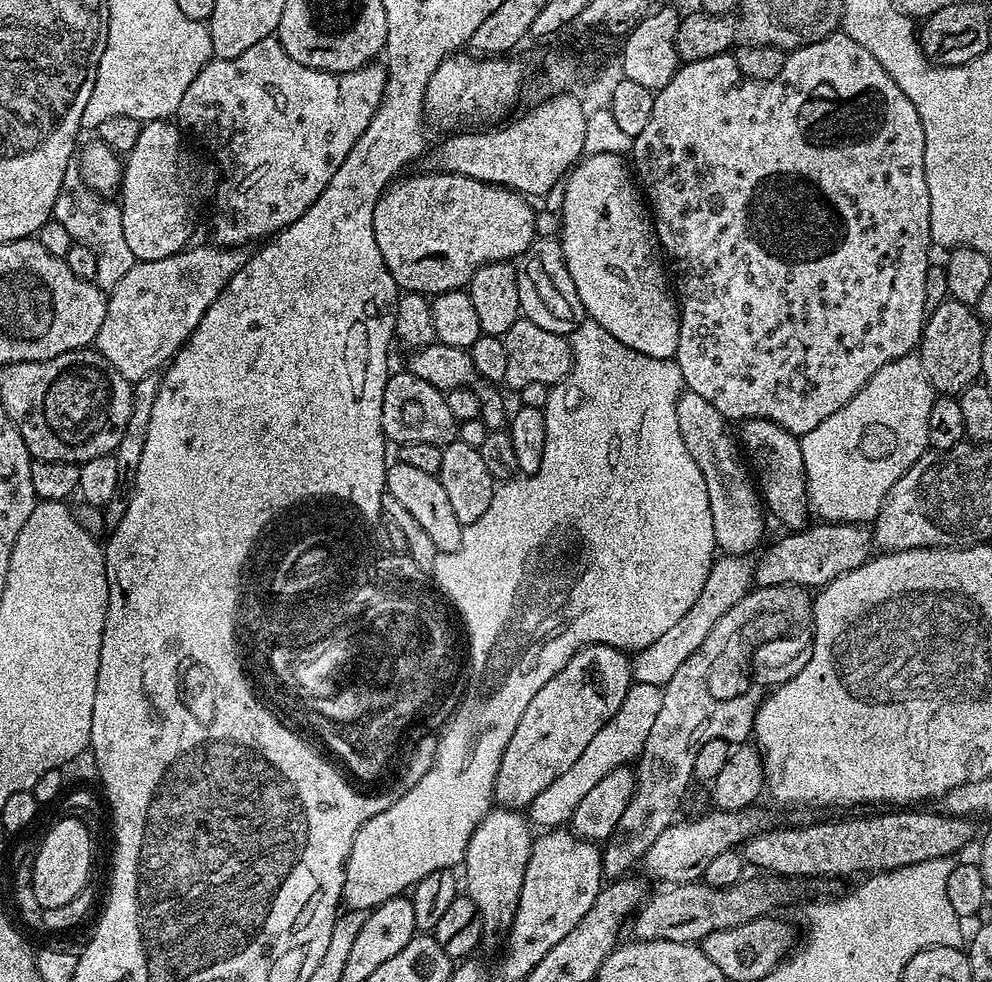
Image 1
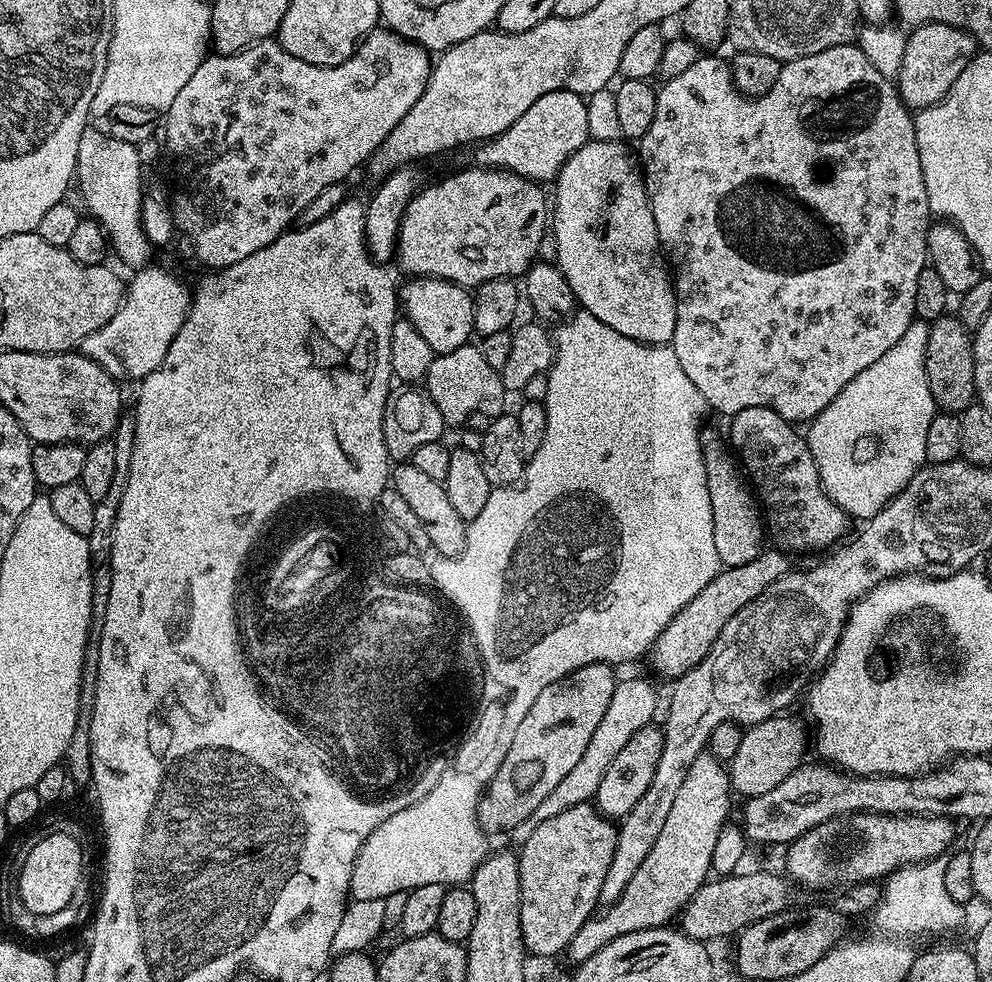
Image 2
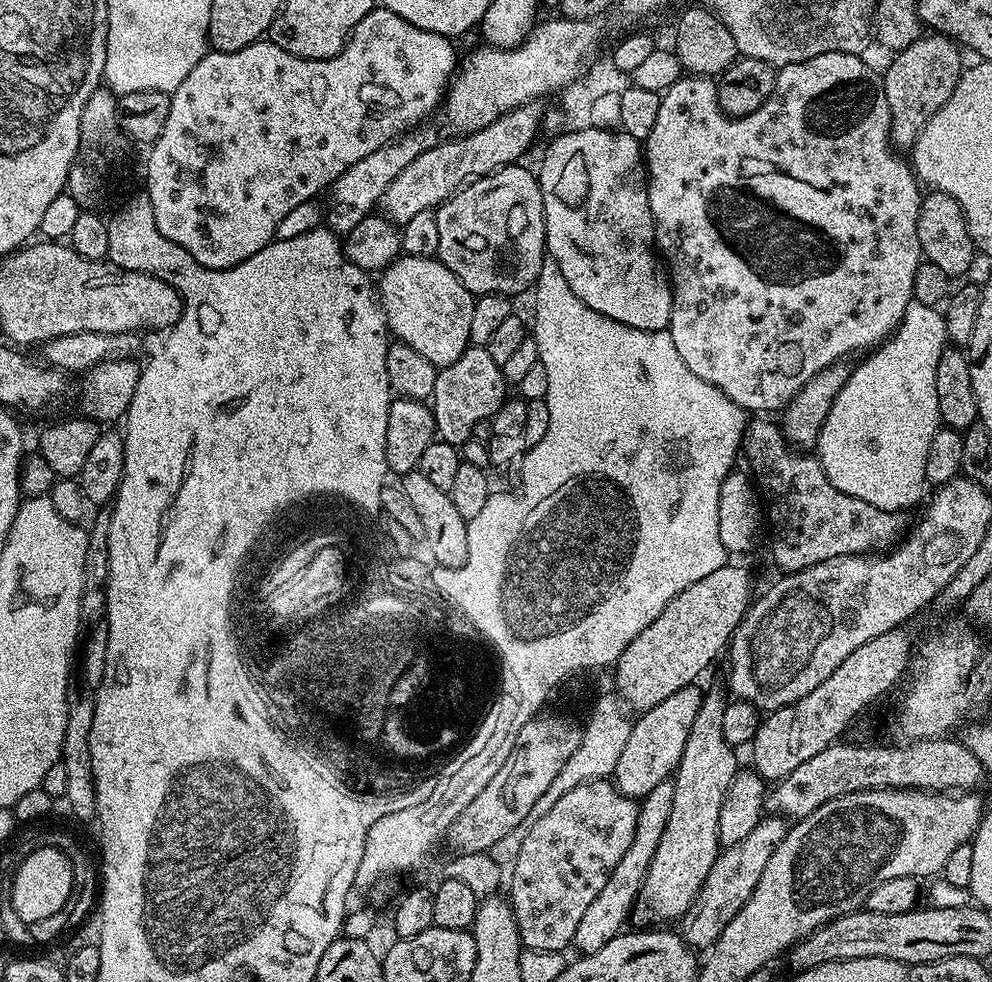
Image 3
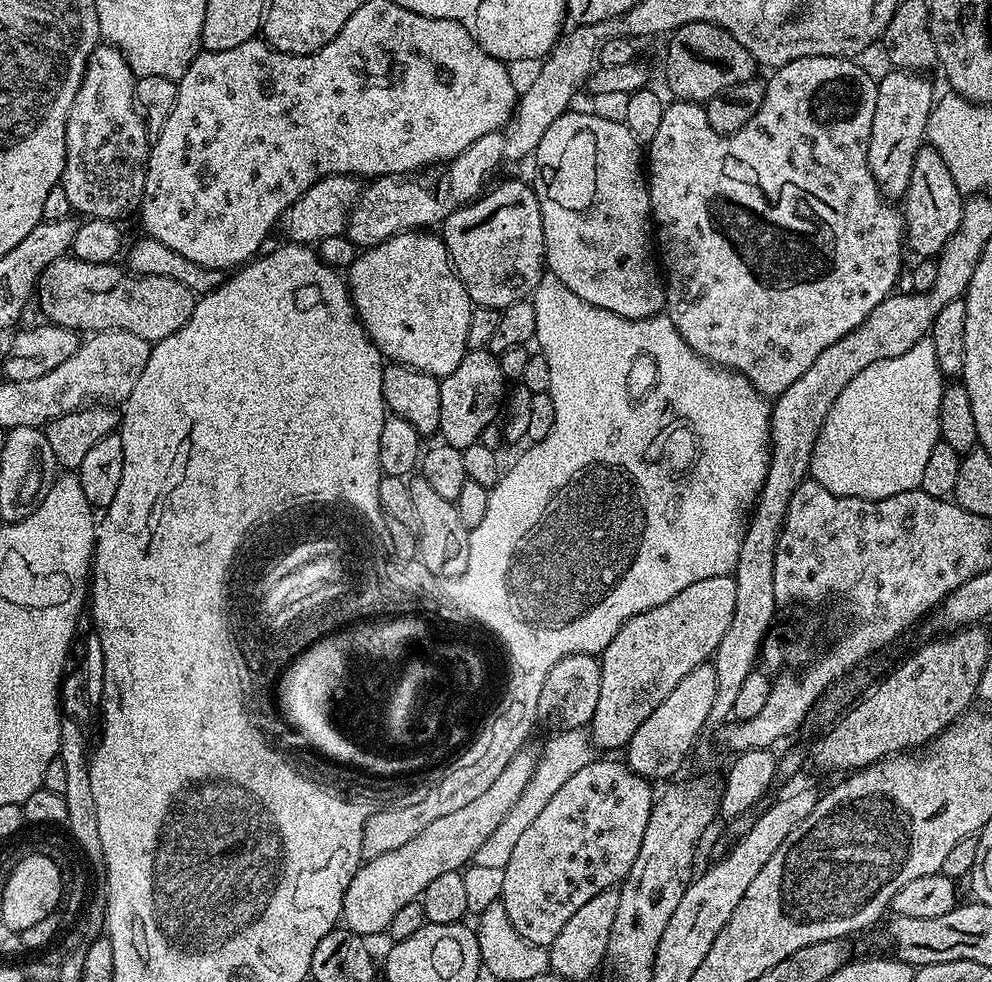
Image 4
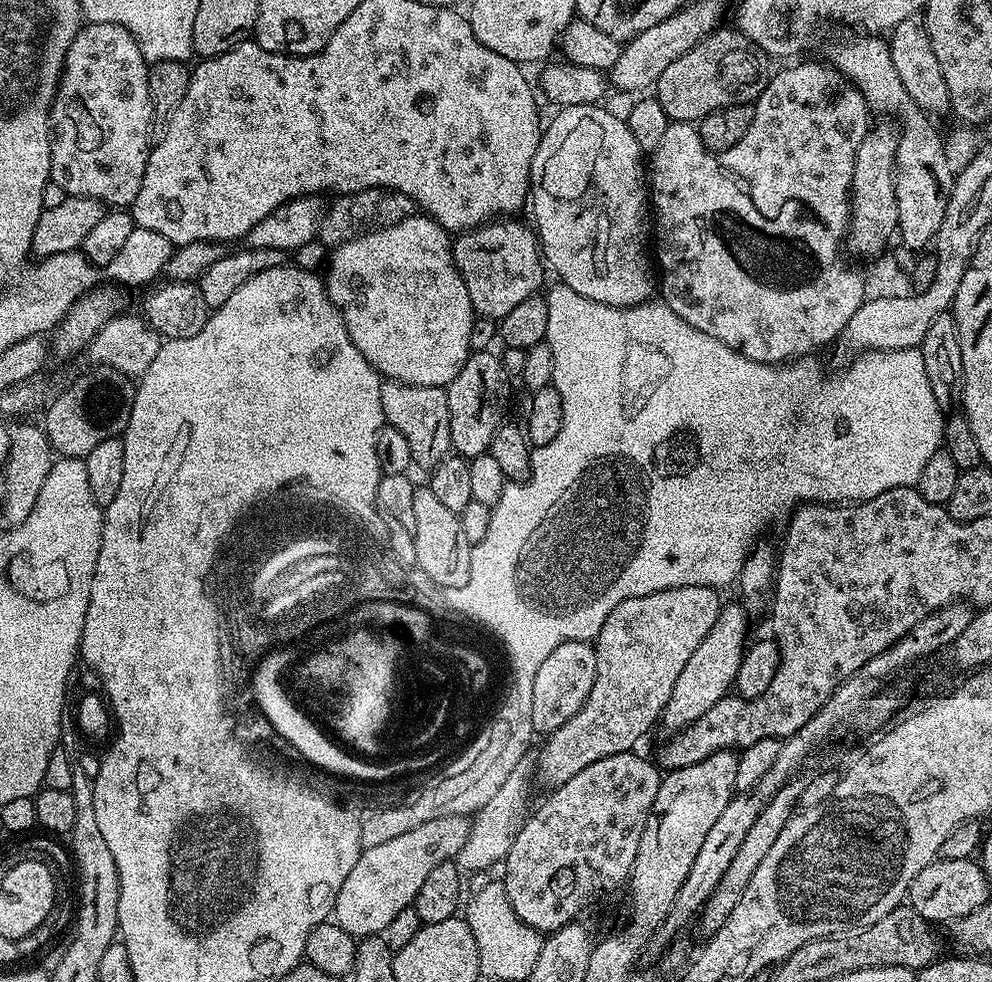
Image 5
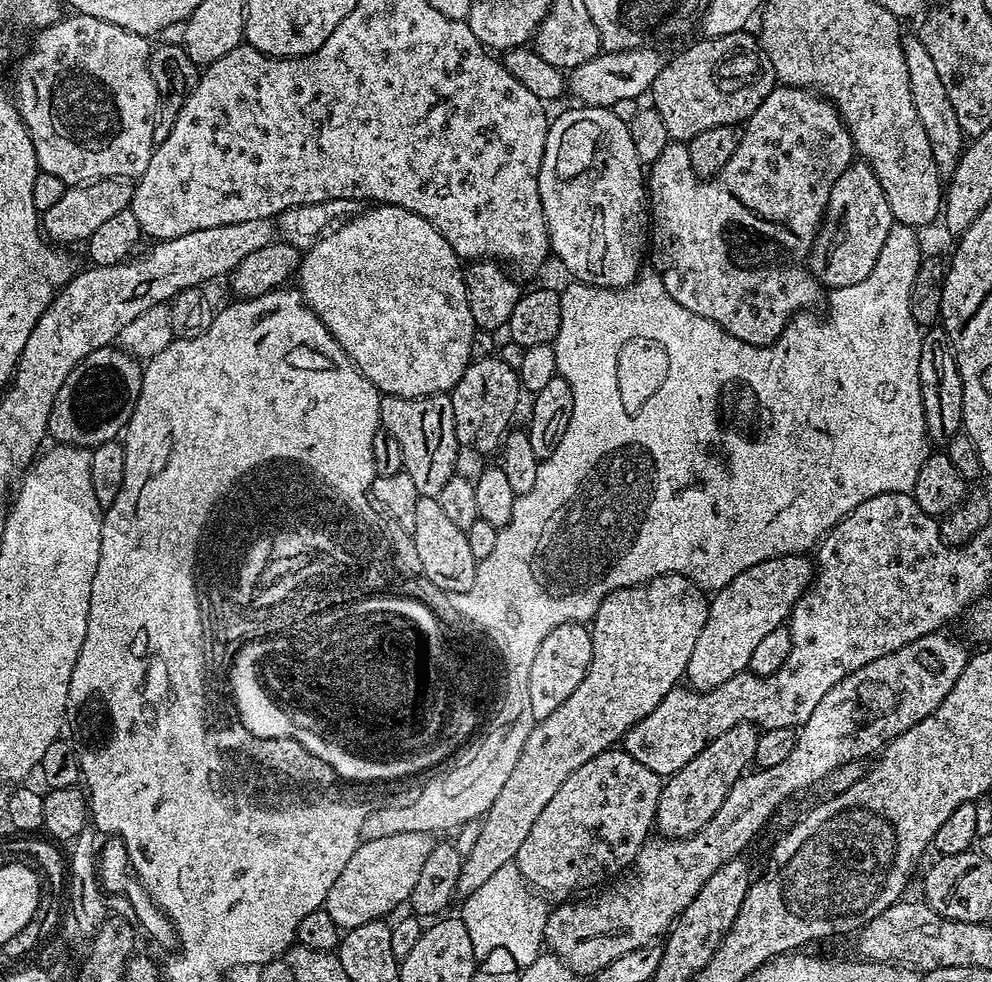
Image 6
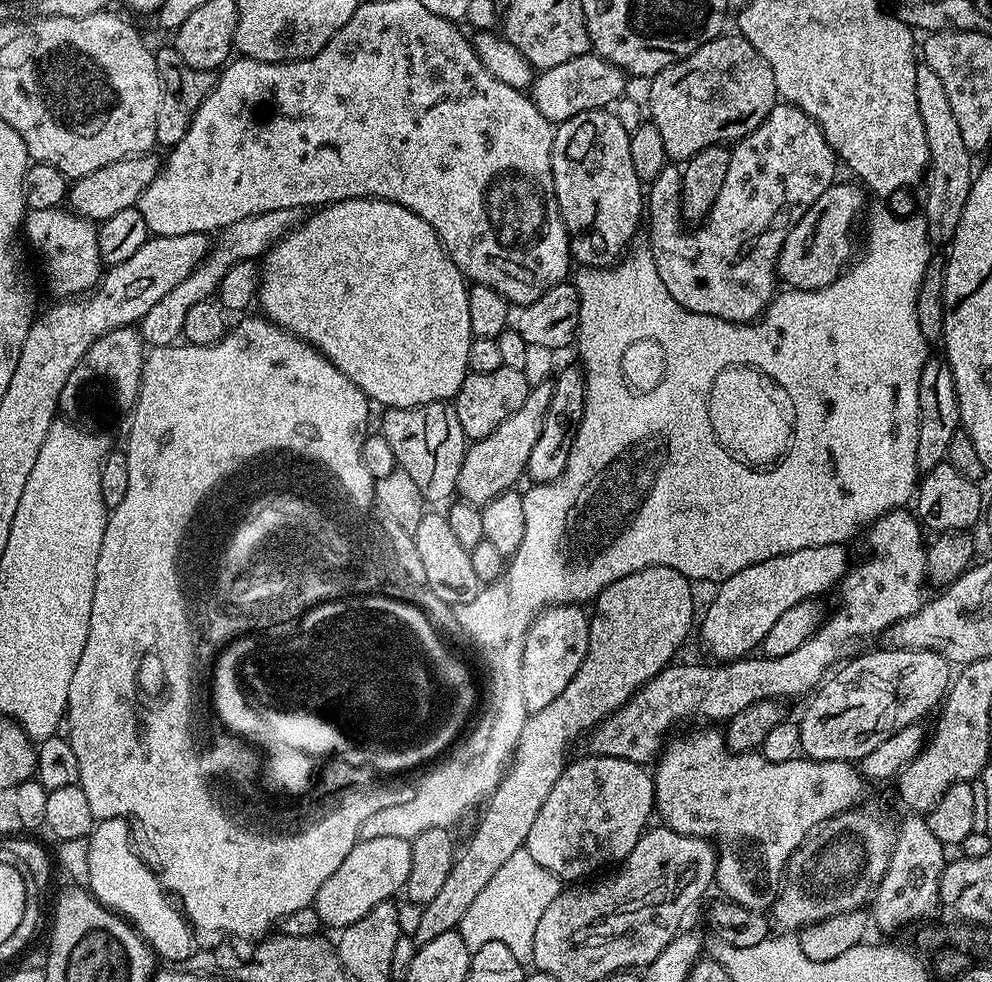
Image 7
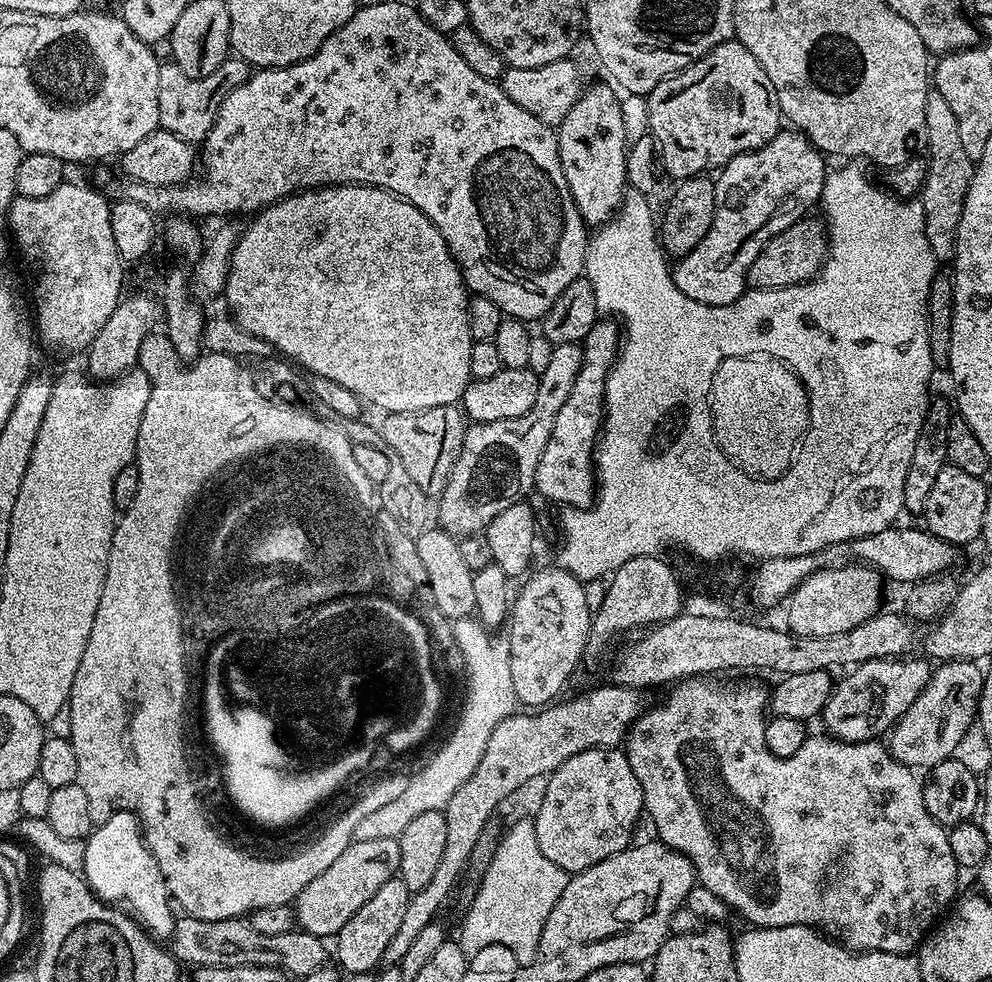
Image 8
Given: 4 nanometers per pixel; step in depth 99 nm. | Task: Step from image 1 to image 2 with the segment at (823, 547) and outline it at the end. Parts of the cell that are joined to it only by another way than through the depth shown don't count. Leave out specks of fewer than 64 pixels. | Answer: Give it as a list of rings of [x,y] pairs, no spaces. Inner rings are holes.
[[[768,546],[745,565],[721,567],[716,577],[706,582],[706,587],[698,590],[698,594],[694,594],[694,598],[690,598],[690,602],[686,602],[686,606],[682,606],[682,610],[678,610],[674,618],[670,618],[670,626],[666,626],[666,630],[662,630],[662,634],[658,634],[652,644],[650,657],[652,656],[657,674],[679,678],[698,666],[698,662],[702,662],[702,658],[706,658],[706,654],[710,652],[710,646],[714,646],[718,634],[722,634],[722,626],[726,626],[726,622],[730,622],[730,618],[734,618],[734,614],[738,614],[742,606],[758,598],[762,590],[766,590],[789,572],[788,560],[789,553],[781,552],[775,546]]]

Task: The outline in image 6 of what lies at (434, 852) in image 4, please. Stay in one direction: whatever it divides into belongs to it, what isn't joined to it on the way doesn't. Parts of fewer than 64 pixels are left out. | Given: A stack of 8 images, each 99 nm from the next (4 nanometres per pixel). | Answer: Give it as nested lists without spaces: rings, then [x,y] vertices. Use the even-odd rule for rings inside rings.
[[[431,831],[386,834],[373,840],[360,840],[350,862],[346,862],[338,882],[330,886],[323,909],[328,911],[340,930],[357,928],[371,920],[387,917],[400,903],[411,901],[414,886],[418,886],[418,874],[432,857]]]

